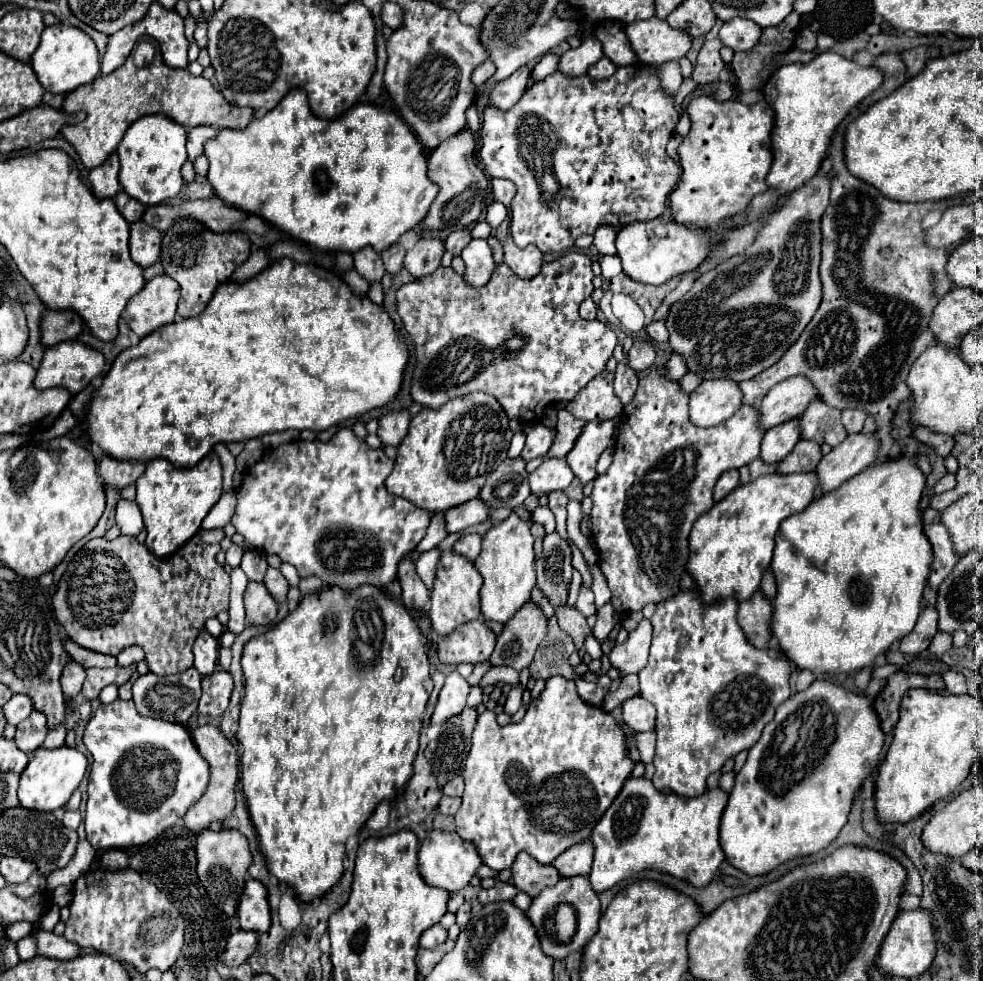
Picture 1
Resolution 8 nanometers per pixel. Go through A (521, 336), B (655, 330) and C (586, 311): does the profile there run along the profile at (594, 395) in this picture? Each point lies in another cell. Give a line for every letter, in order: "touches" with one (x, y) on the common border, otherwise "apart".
A: touches (585, 386)
B: apart
C: apart

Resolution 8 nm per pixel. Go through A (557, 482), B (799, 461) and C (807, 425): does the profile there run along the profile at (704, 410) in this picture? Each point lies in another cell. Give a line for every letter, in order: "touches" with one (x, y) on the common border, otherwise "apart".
A: apart
B: apart
C: apart

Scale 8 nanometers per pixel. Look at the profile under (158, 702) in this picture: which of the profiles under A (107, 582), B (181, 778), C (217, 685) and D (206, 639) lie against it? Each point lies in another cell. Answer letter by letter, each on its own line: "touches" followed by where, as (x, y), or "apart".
A: touches (170, 674)
B: touches (155, 717)
C: touches (200, 695)
D: touches (197, 670)

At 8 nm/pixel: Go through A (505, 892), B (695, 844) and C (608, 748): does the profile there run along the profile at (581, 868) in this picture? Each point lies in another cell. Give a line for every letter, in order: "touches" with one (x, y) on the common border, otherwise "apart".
A: apart
B: touches (593, 855)
C: touches (568, 849)

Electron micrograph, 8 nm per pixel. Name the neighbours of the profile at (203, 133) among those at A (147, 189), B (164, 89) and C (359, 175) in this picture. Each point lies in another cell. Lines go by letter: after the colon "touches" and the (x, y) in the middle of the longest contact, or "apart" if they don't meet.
A: touches (186, 143)
B: touches (205, 124)
C: touches (208, 139)

